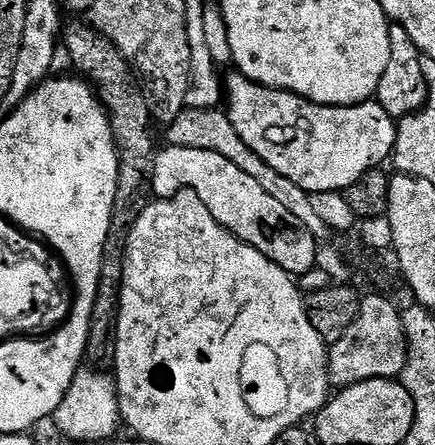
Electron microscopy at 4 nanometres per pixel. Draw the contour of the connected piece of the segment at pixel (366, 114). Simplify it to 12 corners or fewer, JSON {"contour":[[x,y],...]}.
{"contour":[[245,75],[226,112],[262,161],[311,194],[387,164],[397,120]]}

